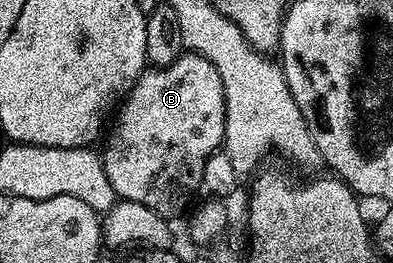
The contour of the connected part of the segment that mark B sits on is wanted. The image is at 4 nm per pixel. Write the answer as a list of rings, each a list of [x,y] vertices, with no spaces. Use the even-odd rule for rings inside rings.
[[[185,53],[177,57],[173,65],[144,70],[122,100],[114,119],[110,124],[111,132],[110,127],[106,132],[107,148],[102,148],[101,158],[105,177],[109,177],[116,196],[120,200],[137,201],[137,205],[145,205],[145,209],[153,209],[153,213],[164,217],[186,212],[191,194],[203,186],[205,161],[222,148],[225,137],[225,91],[217,69],[213,69],[205,57]]]

